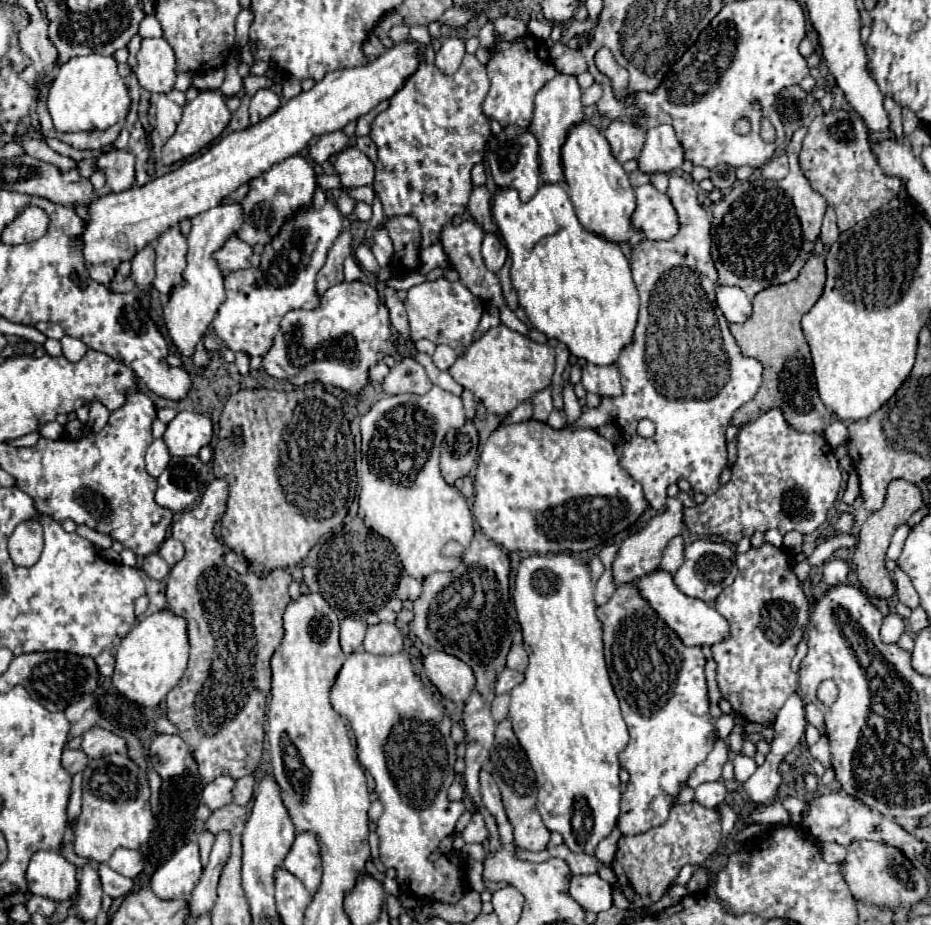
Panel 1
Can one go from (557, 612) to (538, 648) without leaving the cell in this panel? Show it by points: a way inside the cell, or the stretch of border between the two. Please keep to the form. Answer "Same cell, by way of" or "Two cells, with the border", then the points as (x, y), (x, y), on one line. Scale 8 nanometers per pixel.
Same cell, by way of (547, 630)

